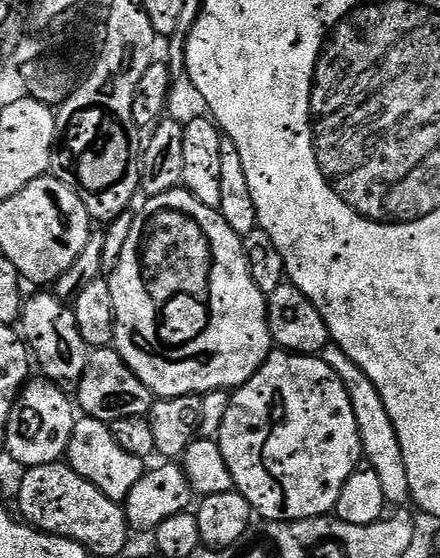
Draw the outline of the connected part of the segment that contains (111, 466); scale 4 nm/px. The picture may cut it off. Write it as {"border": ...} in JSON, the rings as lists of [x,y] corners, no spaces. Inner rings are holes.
{"border":[[[85,415],[79,416],[72,427],[72,439],[68,439],[66,464],[76,471],[76,475],[81,475],[92,483],[92,487],[100,487],[108,499],[119,503],[125,502],[128,491],[140,483],[140,479],[145,475],[148,465],[145,460],[136,455],[128,455],[128,451],[123,451],[120,443],[112,439],[112,431],[109,424],[95,417]]]}

